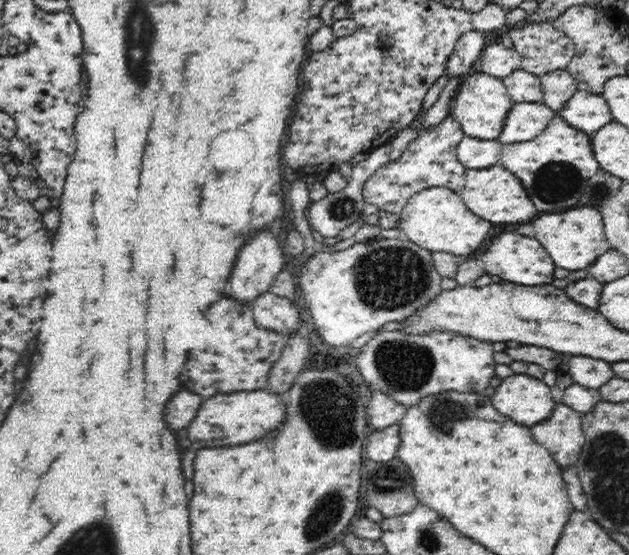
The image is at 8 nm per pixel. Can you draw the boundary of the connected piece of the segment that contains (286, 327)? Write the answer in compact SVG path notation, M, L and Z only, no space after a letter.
M266 291L254 297L248 303L253 311L254 319L260 328L273 329L285 333L285 336L300 329L300 315L296 304L287 297L280 297Z

